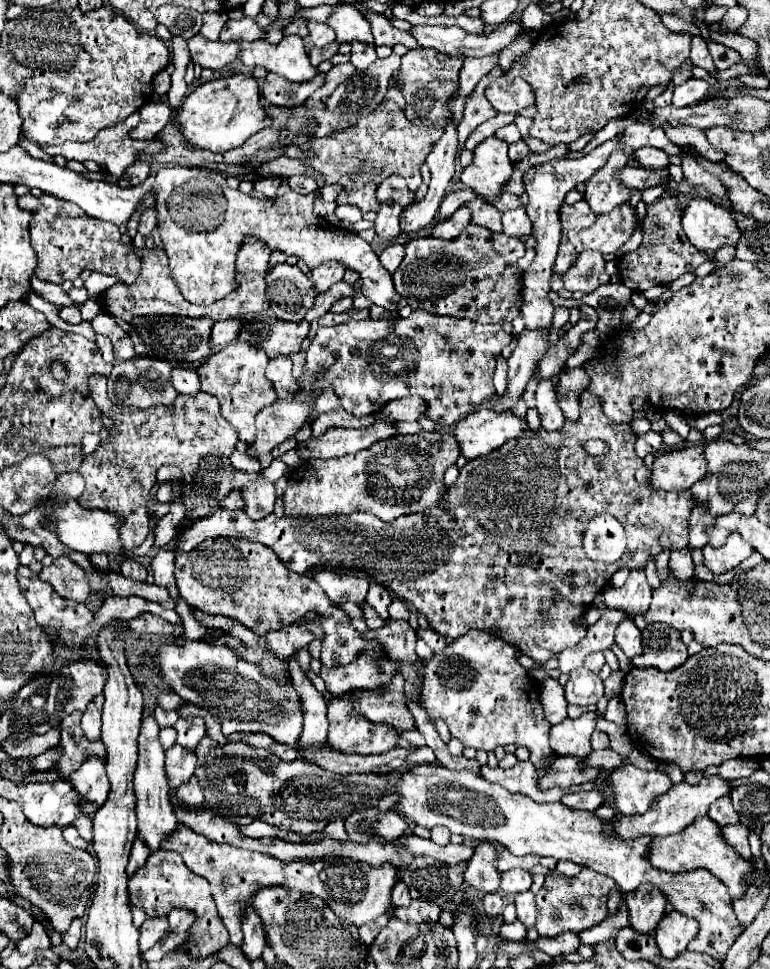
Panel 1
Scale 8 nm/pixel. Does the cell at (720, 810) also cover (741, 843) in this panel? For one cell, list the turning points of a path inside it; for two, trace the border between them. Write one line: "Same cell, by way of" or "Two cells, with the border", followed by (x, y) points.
Two cells, with the border (721, 827), (731, 826), (732, 824), (740, 822)

